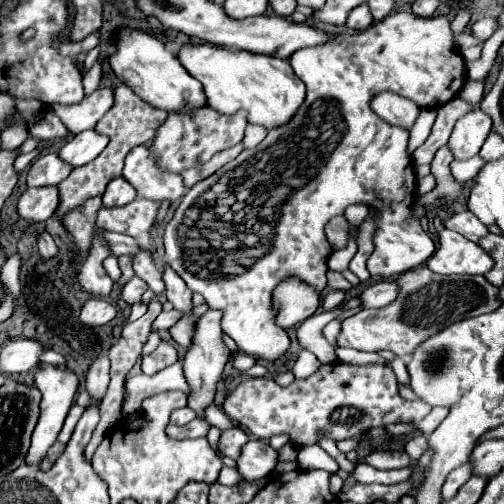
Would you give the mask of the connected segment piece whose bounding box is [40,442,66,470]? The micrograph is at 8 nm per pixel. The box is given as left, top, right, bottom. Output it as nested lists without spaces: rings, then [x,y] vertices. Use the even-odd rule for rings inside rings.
[[[56,442],[56,444],[54,444],[50,450],[48,450],[48,456],[46,456],[46,458],[44,458],[44,462],[40,464],[40,468],[44,468],[44,470],[50,470],[50,468],[52,468],[52,464],[54,464],[54,462],[60,458],[60,454],[64,452],[64,448],[66,448],[64,444]]]

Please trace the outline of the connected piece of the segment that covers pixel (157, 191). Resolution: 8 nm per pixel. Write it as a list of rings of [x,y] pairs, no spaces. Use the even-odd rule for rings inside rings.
[[[136,146],[128,152],[122,176],[136,188],[138,196],[148,200],[176,202],[186,194],[182,176],[168,176],[166,172],[160,172],[160,168],[156,168],[156,158],[146,146]]]

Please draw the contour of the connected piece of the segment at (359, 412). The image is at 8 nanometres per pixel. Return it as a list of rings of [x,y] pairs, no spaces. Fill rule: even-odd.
[[[380,362],[364,366],[324,364],[310,378],[294,380],[286,388],[278,386],[272,378],[246,378],[226,398],[222,408],[256,438],[268,440],[284,432],[298,446],[314,444],[318,430],[324,430],[332,440],[346,440],[376,426],[422,420],[432,410],[432,406],[422,400],[404,400],[398,394],[392,366]],[[380,408],[384,408],[382,422],[378,420]]]

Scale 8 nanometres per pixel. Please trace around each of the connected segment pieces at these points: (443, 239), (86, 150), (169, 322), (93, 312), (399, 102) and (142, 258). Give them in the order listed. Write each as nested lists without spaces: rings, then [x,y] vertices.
[[[444,228],[438,232],[438,250],[426,266],[436,274],[486,274],[492,268],[492,258],[478,244]]]
[[[84,130],[80,134],[76,134],[70,142],[66,142],[58,156],[62,160],[66,160],[68,164],[72,164],[74,168],[82,166],[82,164],[88,164],[90,160],[94,160],[108,144],[108,136],[104,134],[98,134],[94,130]]]
[[[170,310],[170,312],[160,312],[160,316],[154,320],[152,328],[154,330],[168,330],[172,328],[184,314],[180,310]]]
[[[88,298],[80,310],[80,322],[86,326],[104,326],[116,316],[116,306],[104,298]]]
[[[382,92],[382,94],[374,96],[372,110],[388,124],[400,126],[406,130],[410,130],[414,126],[416,118],[420,114],[420,108],[412,100],[396,96],[392,92]]]
[[[140,252],[140,256],[134,256],[132,260],[134,260],[136,276],[140,276],[154,294],[162,294],[166,290],[166,286],[162,280],[162,272],[152,262],[152,256],[148,256],[148,252]]]

